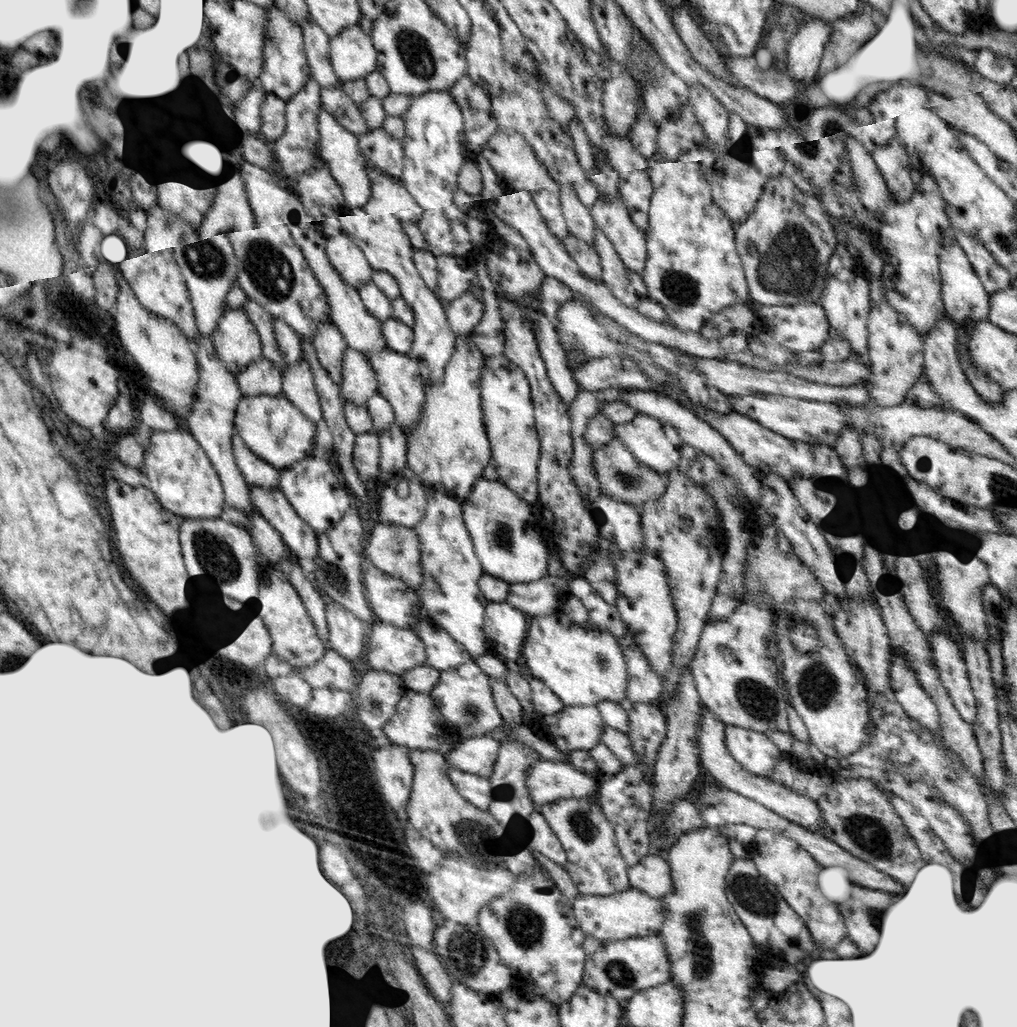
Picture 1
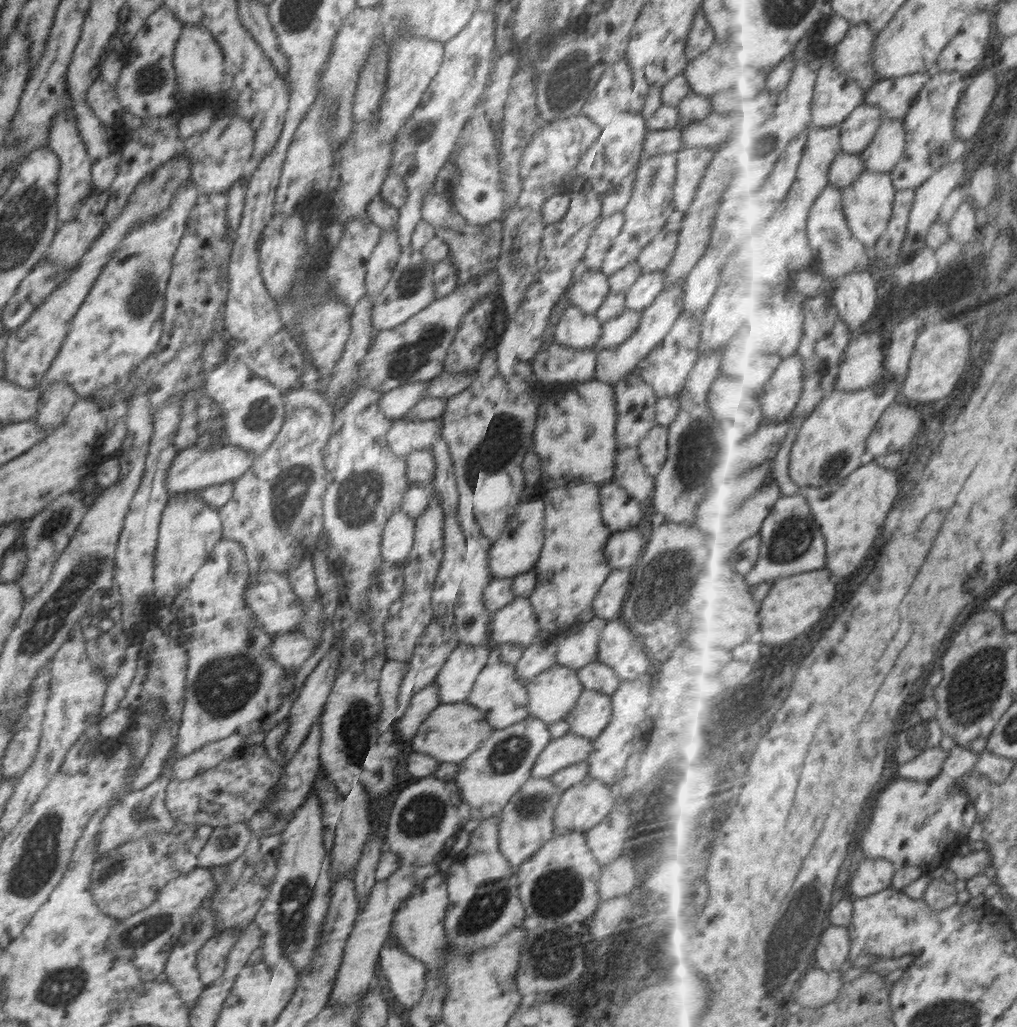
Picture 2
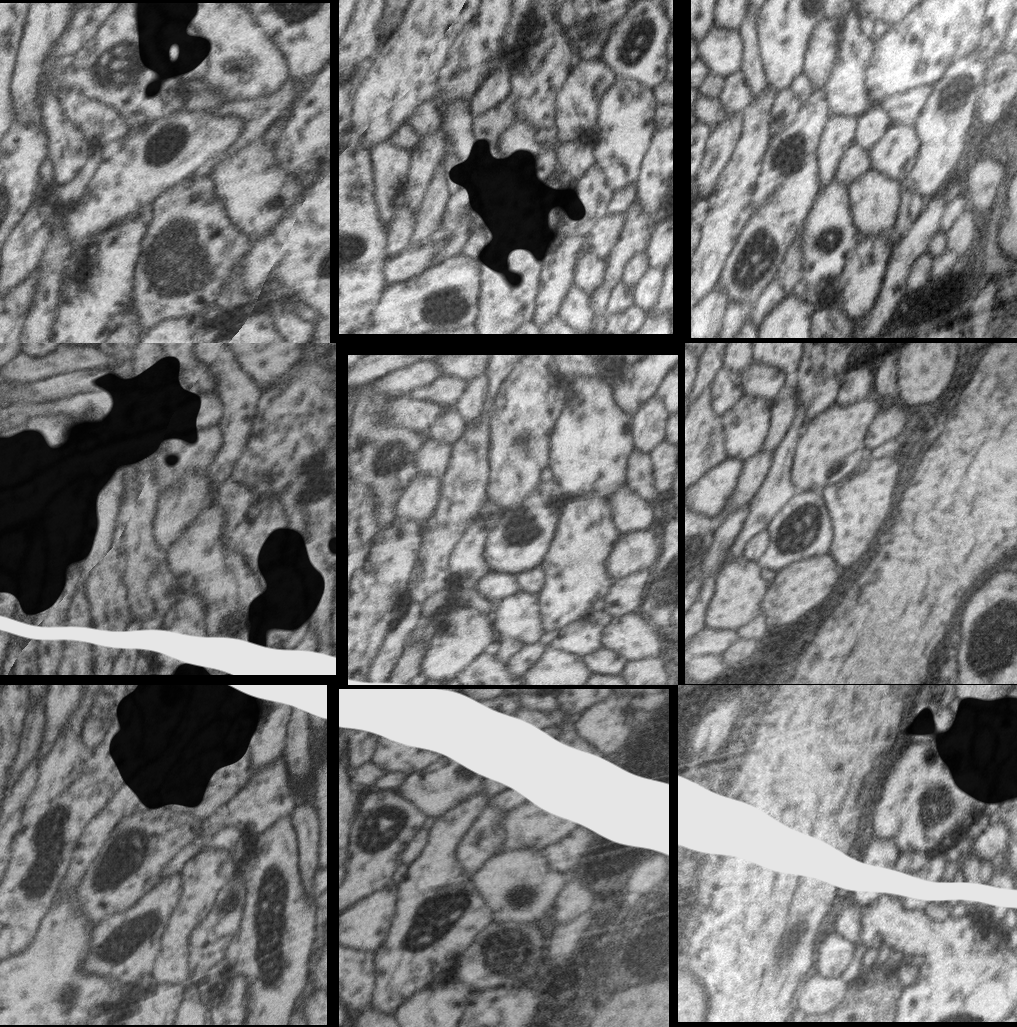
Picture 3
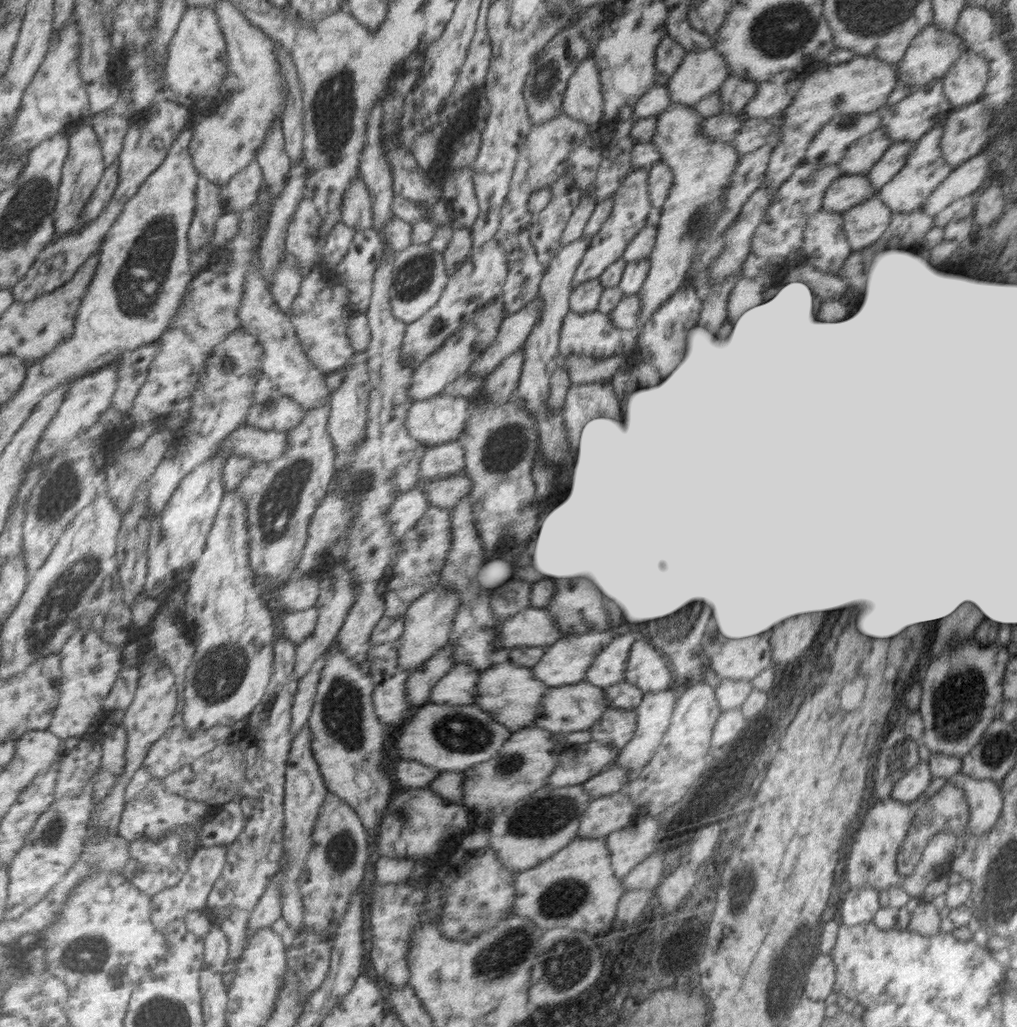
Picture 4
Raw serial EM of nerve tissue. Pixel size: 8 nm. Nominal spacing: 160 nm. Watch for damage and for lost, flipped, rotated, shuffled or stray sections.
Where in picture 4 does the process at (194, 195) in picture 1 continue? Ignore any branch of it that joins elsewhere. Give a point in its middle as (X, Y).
(867, 222)

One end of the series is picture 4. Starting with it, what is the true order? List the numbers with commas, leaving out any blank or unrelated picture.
4, 2, 3, 1

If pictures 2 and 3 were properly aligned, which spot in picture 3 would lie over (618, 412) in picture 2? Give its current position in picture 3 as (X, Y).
(639, 427)

